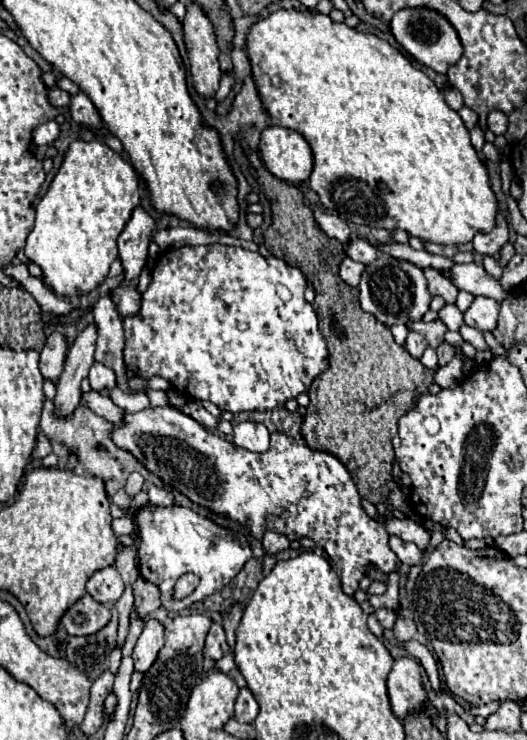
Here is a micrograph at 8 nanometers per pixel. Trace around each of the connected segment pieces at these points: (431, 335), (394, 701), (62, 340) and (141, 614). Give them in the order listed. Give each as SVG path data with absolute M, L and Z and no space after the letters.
M440 318L434 320L434 322L430 322L430 324L426 324L426 322L422 322L422 320L416 320L416 322L408 324L408 328L410 328L410 330L416 330L416 332L422 332L432 348L436 348L436 346L444 340L444 332L448 330L446 324L444 324Z
M404 656L398 658L388 674L388 696L392 710L398 718L404 718L412 710L420 710L428 700L420 680L418 660Z
M52 332L46 338L44 350L40 352L40 372L46 380L56 384L56 380L60 378L60 374L64 370L66 352L68 352L66 336L62 332Z
M138 576L138 580L132 584L132 590L138 618L146 618L152 610L160 608L160 590L152 582Z

